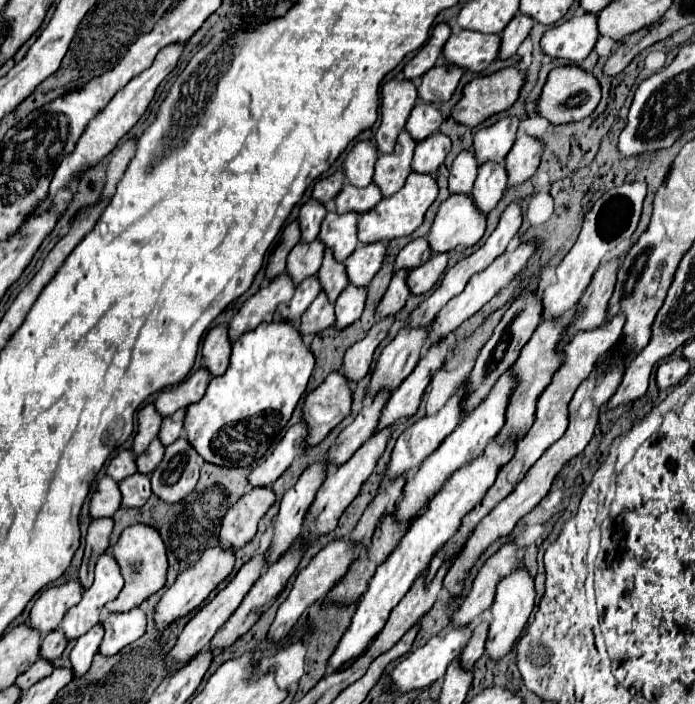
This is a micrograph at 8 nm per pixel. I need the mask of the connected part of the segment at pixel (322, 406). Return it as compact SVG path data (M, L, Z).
M331 372L313 392L307 394L303 418L309 424L307 444L319 444L351 412L351 380L343 372Z

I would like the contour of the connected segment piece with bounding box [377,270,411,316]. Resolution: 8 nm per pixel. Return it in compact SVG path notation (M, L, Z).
M409 270L395 272L395 276L389 284L389 290L385 292L383 300L377 306L377 314L393 316L393 314L397 314L397 310L401 310L405 306L409 294L411 294L411 290L407 286L407 276L409 276Z

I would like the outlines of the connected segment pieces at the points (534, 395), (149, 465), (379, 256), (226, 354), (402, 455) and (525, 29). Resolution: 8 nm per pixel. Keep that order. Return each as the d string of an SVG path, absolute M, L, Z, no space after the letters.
M571 314L561 316L557 322L541 322L537 326L537 330L533 332L531 340L523 346L515 364L511 366L511 374L515 374L517 384L511 392L511 400L509 400L507 414L505 414L505 424L497 432L495 440L509 442L509 440L515 440L515 438L527 434L527 430L531 428L531 422L535 420L535 402L537 402L539 394L545 390L547 382L551 382L551 376L555 374L557 366L561 366L561 360L563 360L563 354L555 354L555 342L559 342L559 330L563 330L563 326L567 326L567 318L571 318Z
M155 438L151 442L151 446L141 456L137 456L137 468L139 468L139 472L143 472L143 474L153 472L155 466L163 460L163 454L165 454L165 446L159 442L159 438Z
M385 242L359 244L355 252L343 262L349 274L349 282L355 286L367 286L373 280L373 276L381 270L385 252L387 252Z
M219 324L207 332L203 340L203 358L205 366L211 370L213 376L221 376L227 370L231 358L231 346L233 342L229 338L227 324Z
M461 386L451 398L449 402L435 414L435 416L425 416L421 420L417 420L413 426L409 426L407 430L403 430L403 434L397 438L395 442L395 448L391 452L391 458L381 474L381 482L387 482L387 480L395 480L403 474L409 474L411 470L419 468L421 462L439 448L439 444L455 430L455 426L461 422L461 408L459 408L459 402L461 402L461 396L465 394L465 386Z
M515 14L513 20L509 22L509 26L501 32L501 50L499 50L499 58L511 58L517 48L521 46L521 42L529 36L529 30L533 28L533 18L529 18L527 14Z

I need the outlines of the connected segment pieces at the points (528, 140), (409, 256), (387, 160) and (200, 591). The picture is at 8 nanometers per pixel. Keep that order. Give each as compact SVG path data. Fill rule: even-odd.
M521 134L515 140L511 152L505 158L505 166L509 172L509 186L517 186L535 174L543 150L545 150L545 142L535 136Z
M415 238L411 240L399 254L395 260L395 270L399 268L409 268L413 270L415 266L427 262L431 258L431 246L427 238Z
M403 130L399 134L395 146L397 146L395 152L379 156L379 160L375 164L373 182L383 190L383 196L391 196L403 188L407 176L411 174L413 150L415 150L417 142L407 130Z
M219 544L205 550L203 556L199 558L199 562L195 562L191 568L187 568L185 572L181 572L175 580L175 584L163 594L163 598L159 600L157 608L155 608L155 622L157 628L165 628L167 624L171 624L173 620L185 616L187 612L191 612L193 608L197 608L199 604L203 604L203 600L211 594L211 590L223 582L231 570L235 566L235 550L233 548L221 548Z

